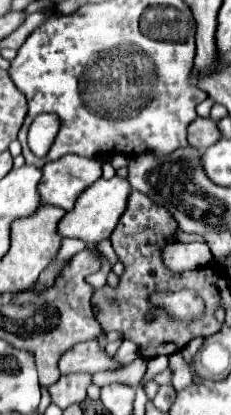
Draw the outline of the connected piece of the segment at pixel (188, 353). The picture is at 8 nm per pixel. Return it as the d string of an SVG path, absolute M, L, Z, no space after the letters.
M199 336L199 338L193 338L183 350L181 350L181 354L183 354L183 358L187 360L187 362L193 362L193 358L195 358L195 354L197 354L197 350L199 350L199 346L203 344L203 336Z

